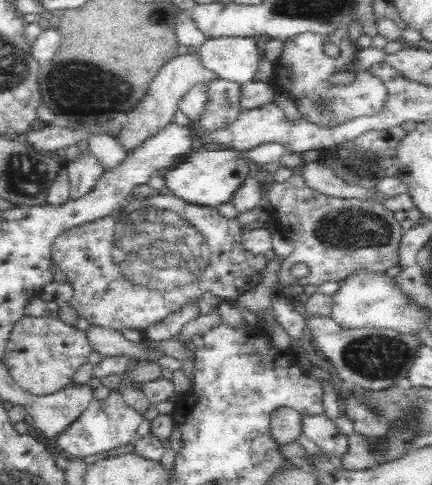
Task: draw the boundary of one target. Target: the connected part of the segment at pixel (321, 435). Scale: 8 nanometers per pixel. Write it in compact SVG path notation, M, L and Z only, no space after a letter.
M325 414L304 415L301 421L302 434L308 437L326 454L343 458L349 449L349 438L341 433L336 422L328 419Z

